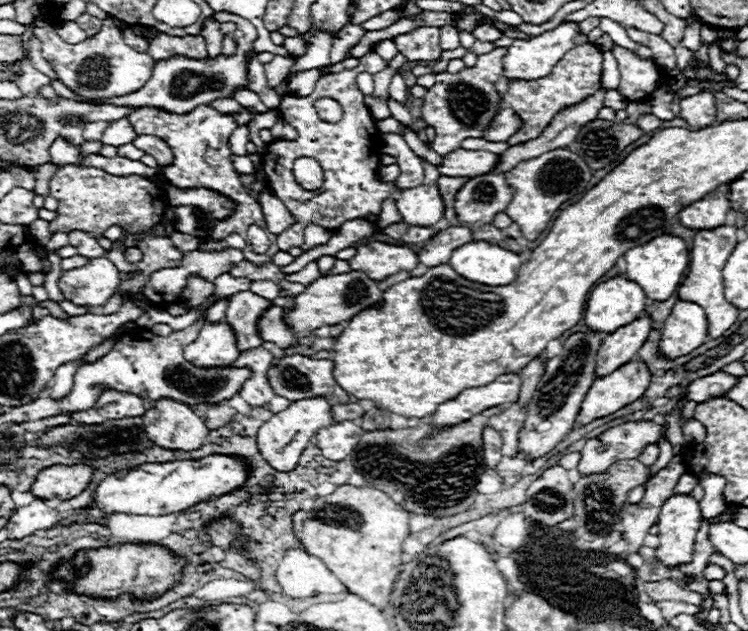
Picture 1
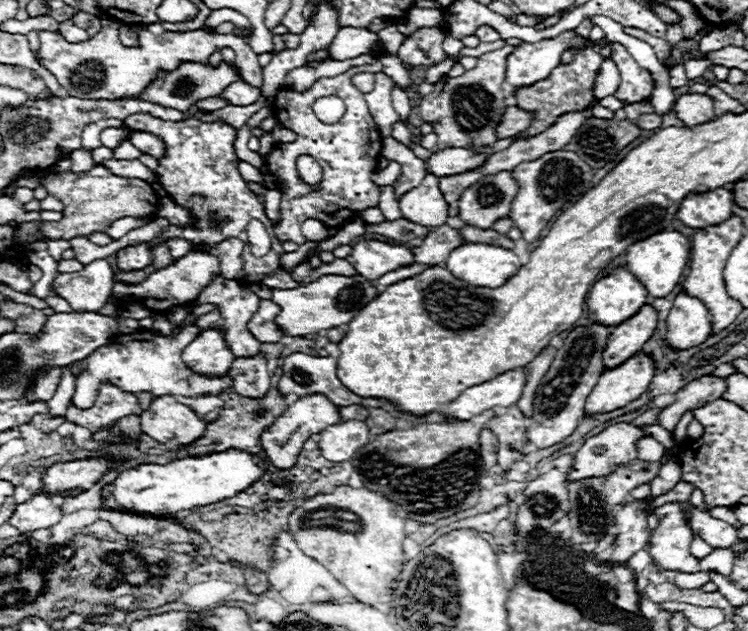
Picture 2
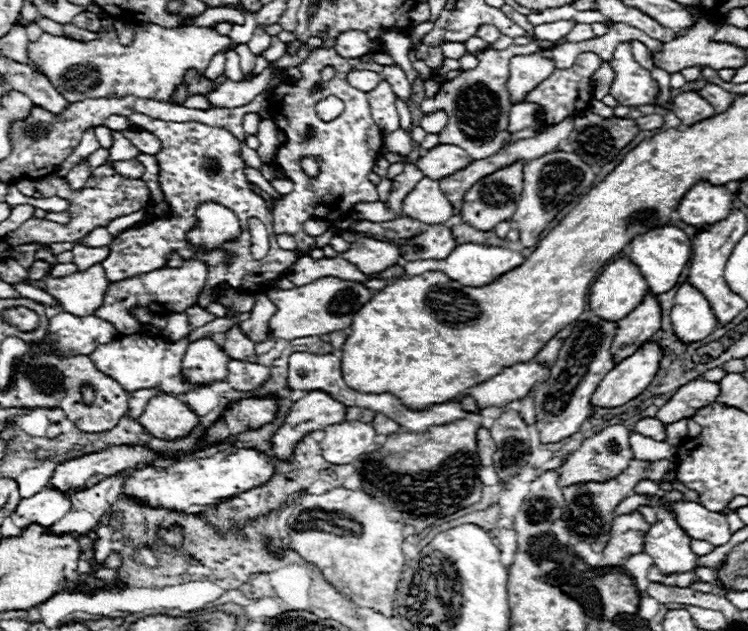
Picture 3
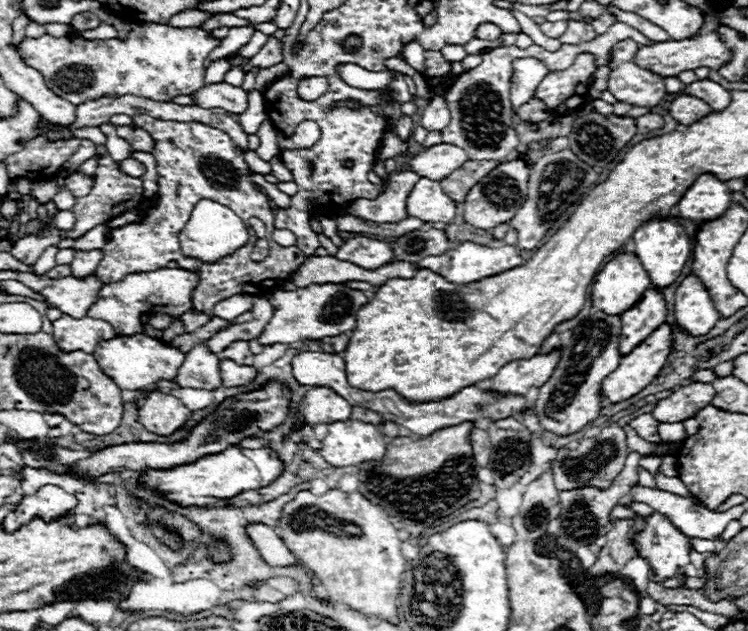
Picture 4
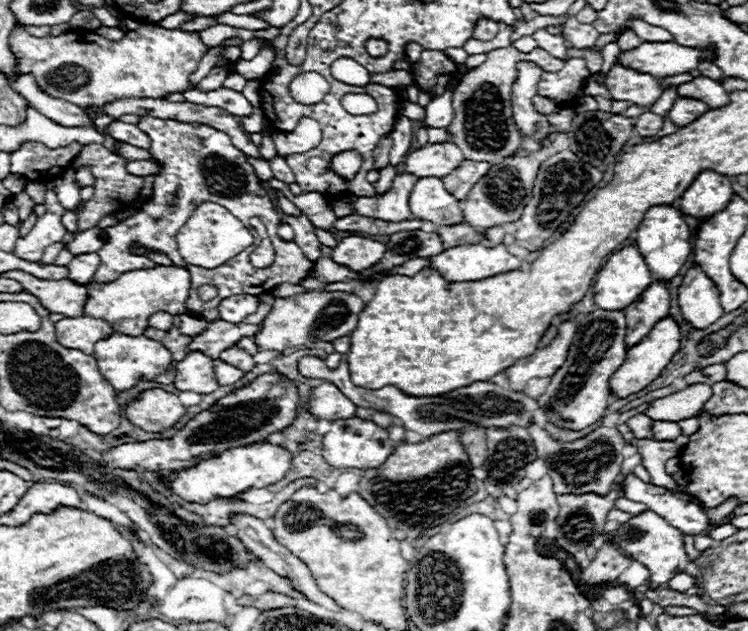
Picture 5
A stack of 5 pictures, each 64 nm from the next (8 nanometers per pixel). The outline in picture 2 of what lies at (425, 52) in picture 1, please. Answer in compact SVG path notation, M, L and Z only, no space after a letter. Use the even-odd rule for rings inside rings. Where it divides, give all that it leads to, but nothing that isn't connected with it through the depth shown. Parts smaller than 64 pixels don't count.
M422 28L402 40L402 46L398 50L398 56L406 64L438 64L444 60L444 50L442 50L442 40L444 32L440 28Z

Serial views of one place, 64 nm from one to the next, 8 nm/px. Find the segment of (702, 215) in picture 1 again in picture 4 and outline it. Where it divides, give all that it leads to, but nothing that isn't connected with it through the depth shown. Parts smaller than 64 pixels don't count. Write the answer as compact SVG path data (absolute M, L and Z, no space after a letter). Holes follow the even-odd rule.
M712 174L700 176L676 204L680 218L696 224L720 218L732 204L732 190L726 182L716 180Z

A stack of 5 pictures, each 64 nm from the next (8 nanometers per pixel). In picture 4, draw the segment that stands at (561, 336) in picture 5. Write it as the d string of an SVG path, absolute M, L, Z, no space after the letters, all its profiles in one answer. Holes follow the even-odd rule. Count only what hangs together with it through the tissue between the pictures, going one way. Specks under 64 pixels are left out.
M554 350L552 354L536 354L528 360L516 360L504 366L488 382L488 390L498 394L524 396L532 386L542 386L544 382L548 382L558 360L560 350Z

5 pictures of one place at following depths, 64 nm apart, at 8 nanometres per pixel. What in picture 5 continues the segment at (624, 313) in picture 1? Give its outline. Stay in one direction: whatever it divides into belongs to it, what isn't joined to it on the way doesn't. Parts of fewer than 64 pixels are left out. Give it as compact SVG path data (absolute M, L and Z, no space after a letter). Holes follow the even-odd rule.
M626 246L620 252L612 254L610 260L600 268L600 272L594 278L594 304L602 310L624 310L632 302L638 300L638 296L654 282L642 254L634 246Z

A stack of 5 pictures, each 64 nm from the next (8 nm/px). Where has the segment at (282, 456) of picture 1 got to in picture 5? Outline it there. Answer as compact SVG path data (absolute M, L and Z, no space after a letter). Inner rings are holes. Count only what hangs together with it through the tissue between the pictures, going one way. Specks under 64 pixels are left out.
M322 382L320 386L312 388L308 398L308 410L318 420L338 420L338 418L352 418L356 406L336 390L330 382Z

